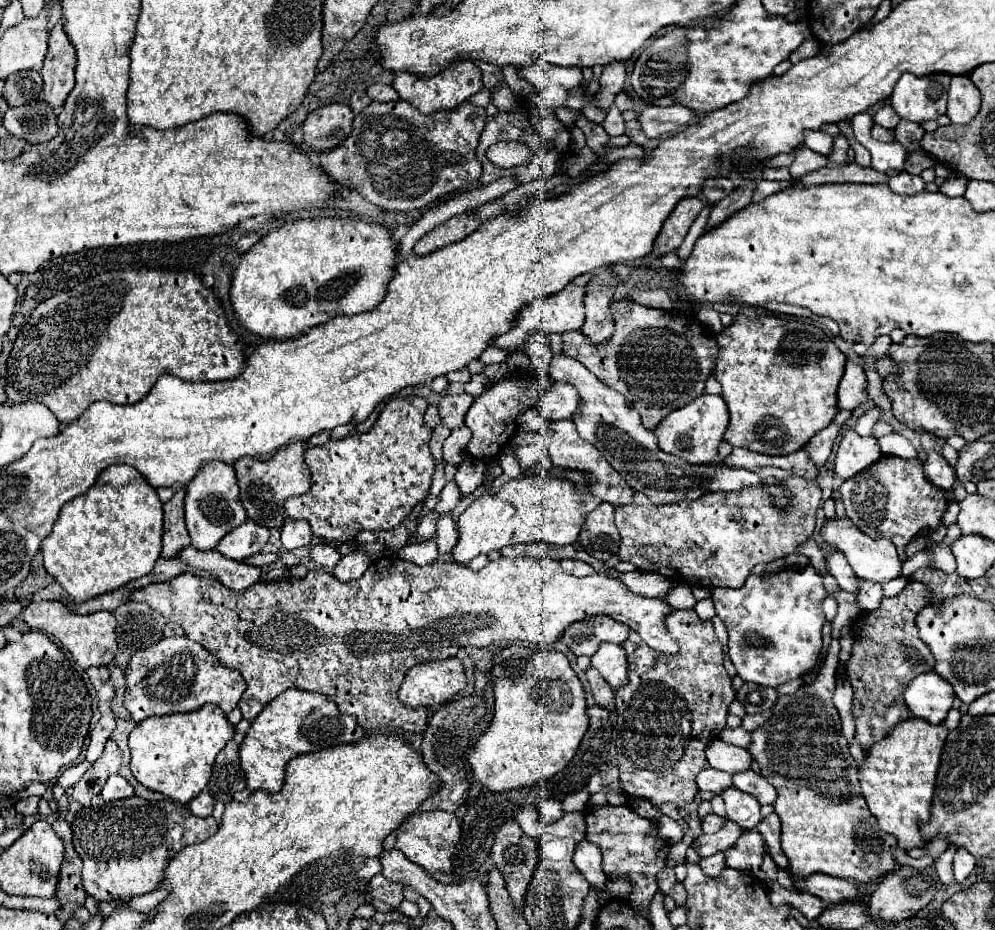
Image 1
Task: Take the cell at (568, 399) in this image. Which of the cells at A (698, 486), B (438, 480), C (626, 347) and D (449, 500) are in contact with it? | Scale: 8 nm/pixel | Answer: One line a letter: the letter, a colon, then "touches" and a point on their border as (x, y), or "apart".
A: touches (575, 388)
B: apart
C: apart
D: apart

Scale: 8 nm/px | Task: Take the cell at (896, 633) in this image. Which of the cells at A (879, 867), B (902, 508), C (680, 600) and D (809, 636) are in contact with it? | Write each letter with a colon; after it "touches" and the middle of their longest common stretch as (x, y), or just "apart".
A: touches (855, 619)
B: apart
C: apart
D: apart

